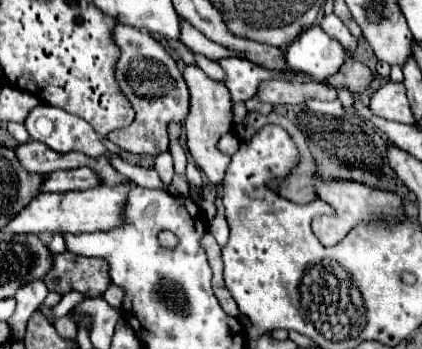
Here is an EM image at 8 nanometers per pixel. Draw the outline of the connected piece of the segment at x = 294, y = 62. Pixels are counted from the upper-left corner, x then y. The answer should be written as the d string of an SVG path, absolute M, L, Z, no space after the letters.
M311 26L285 50L283 56L293 70L307 72L321 80L339 70L345 60L345 50L341 42L325 34L319 26Z

